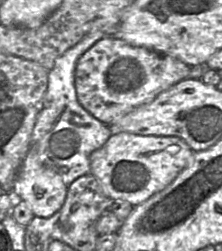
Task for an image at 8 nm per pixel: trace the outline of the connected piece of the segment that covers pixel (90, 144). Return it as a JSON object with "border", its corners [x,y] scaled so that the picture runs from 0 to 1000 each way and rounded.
{"border":[[[455,124],[414,127],[248,239],[216,291],[212,355],[144,526],[149,586],[198,653],[275,701],[297,741],[405,689],[410,610],[455,590],[505,538],[486,498],[419,466],[356,414],[333,335],[351,235],[473,143]]]}

